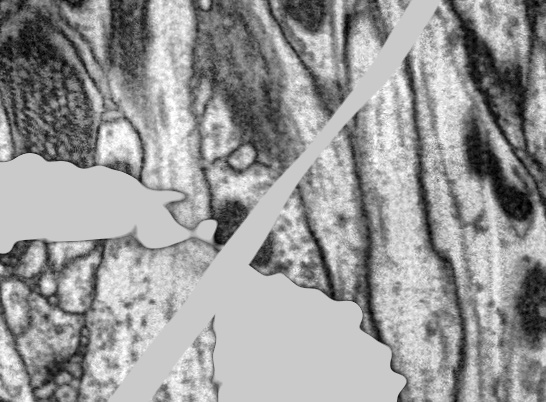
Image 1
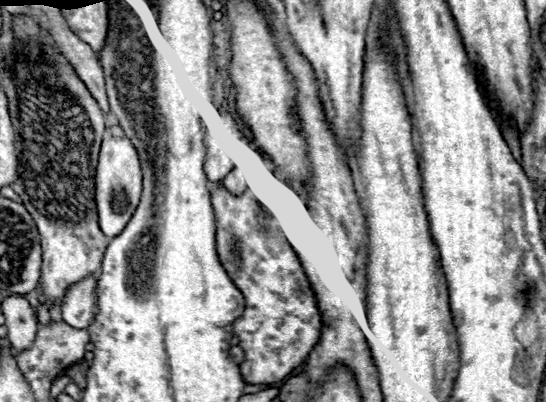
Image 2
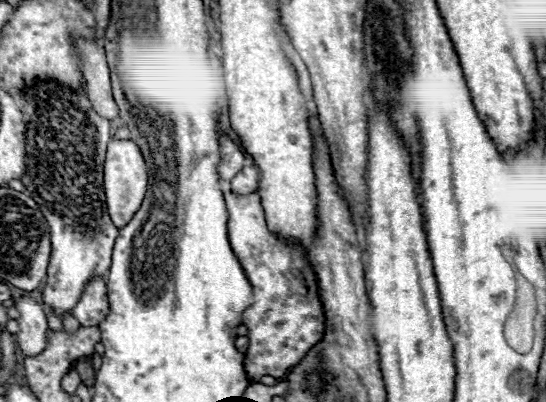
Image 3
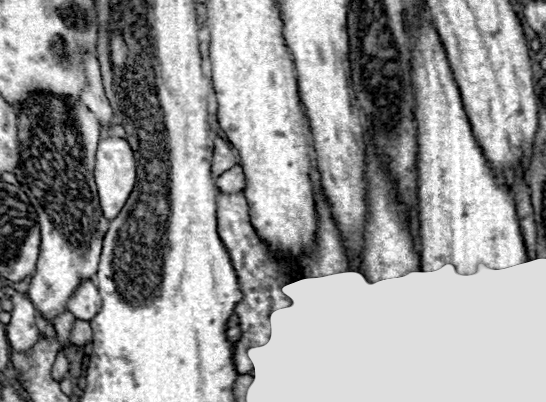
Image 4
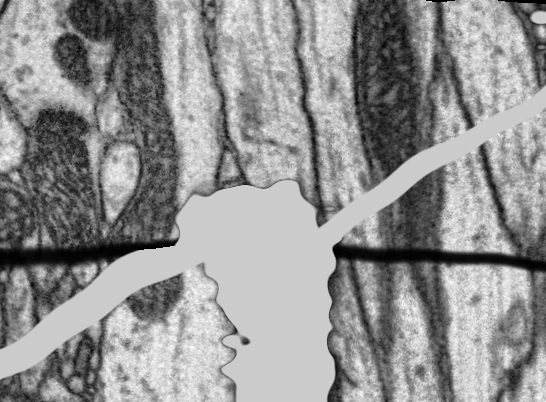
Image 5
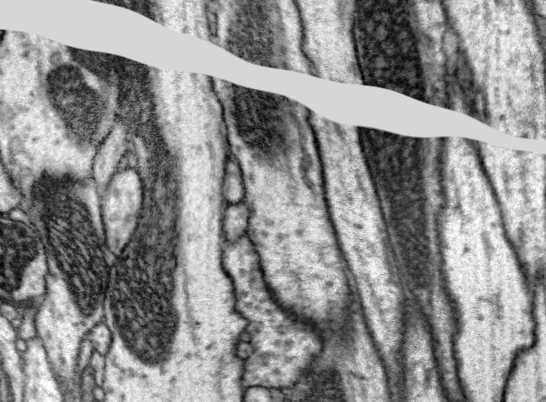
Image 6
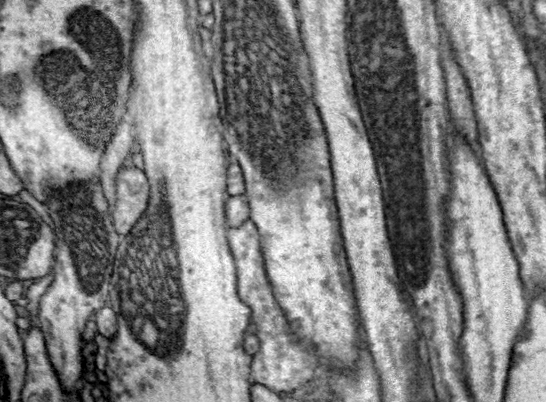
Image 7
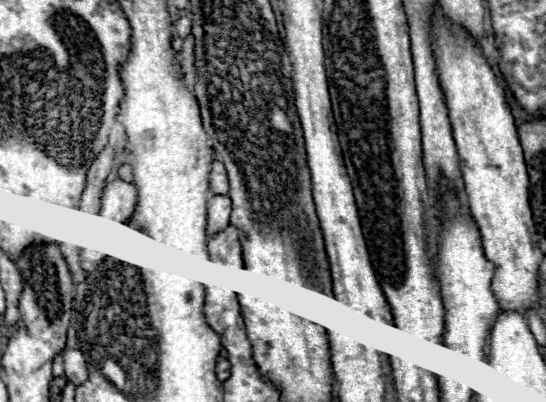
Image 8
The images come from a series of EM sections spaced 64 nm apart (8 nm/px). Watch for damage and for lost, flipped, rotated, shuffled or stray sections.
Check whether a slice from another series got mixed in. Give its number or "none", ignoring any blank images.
none

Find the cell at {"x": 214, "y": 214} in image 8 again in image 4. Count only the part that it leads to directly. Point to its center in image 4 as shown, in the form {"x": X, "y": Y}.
{"x": 231, "y": 182}

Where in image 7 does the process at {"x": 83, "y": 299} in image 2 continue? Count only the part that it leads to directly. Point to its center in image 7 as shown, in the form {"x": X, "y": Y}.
{"x": 106, "y": 317}

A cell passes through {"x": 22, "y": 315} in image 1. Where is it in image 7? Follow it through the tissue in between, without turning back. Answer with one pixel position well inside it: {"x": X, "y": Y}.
{"x": 43, "y": 389}

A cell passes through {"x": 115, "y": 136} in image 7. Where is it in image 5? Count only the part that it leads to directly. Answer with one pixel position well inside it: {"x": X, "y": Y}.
{"x": 111, "y": 114}

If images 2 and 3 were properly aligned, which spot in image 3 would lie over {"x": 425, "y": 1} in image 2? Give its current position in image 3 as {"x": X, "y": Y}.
{"x": 422, "y": 10}

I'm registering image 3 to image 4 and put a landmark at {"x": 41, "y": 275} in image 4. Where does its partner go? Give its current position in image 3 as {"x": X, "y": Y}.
{"x": 52, "y": 284}

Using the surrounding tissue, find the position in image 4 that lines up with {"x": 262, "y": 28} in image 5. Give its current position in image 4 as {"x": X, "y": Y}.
{"x": 253, "y": 23}

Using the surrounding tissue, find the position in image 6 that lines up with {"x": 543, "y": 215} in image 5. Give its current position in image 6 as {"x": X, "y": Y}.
{"x": 539, "y": 198}

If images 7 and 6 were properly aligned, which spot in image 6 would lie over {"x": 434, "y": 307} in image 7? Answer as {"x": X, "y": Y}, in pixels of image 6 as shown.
{"x": 435, "y": 310}

